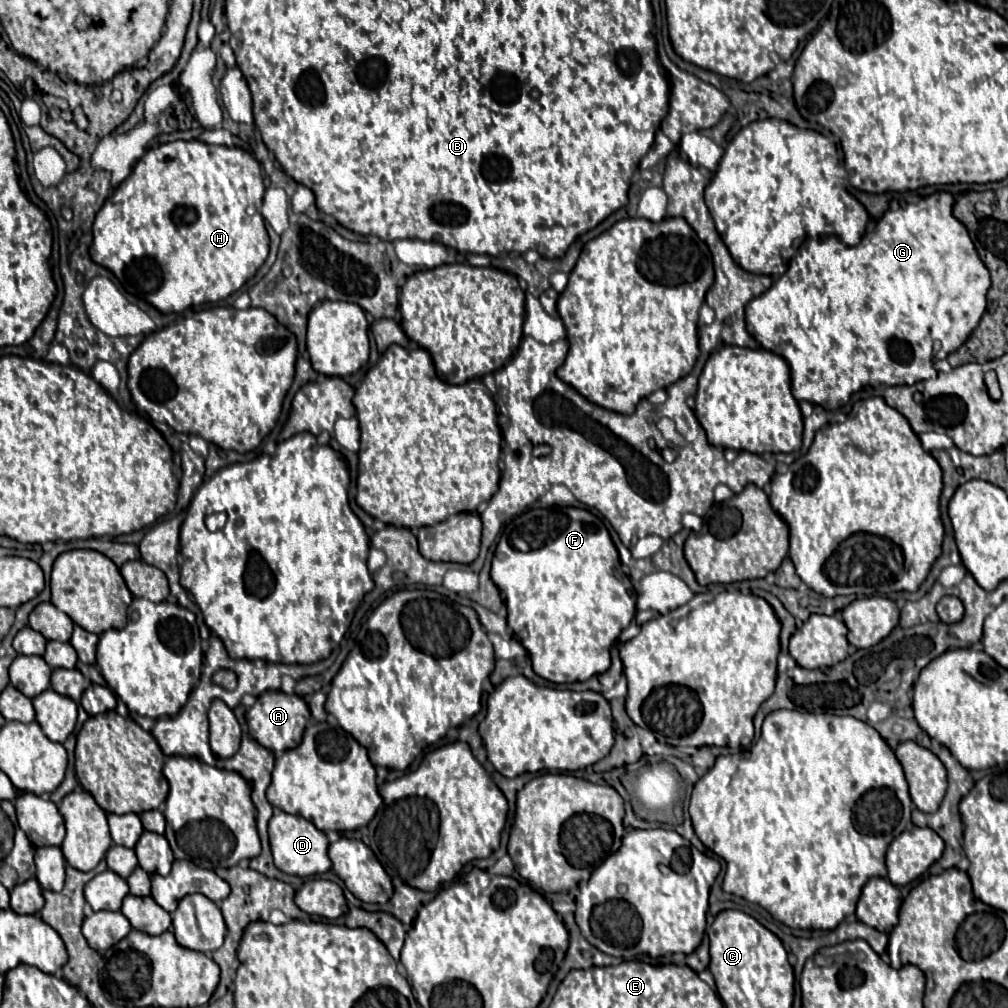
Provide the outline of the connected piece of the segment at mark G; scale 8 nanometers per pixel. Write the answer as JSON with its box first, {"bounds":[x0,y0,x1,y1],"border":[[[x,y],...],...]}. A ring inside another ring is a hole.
{"bounds":[746,191,990,411],"border":[[[948,191],[934,193],[918,203],[912,203],[904,209],[898,211],[886,211],[884,217],[876,223],[874,231],[866,233],[862,241],[856,247],[844,245],[838,237],[826,237],[826,239],[808,239],[804,245],[800,245],[796,257],[790,261],[790,267],[784,275],[778,277],[778,281],[764,291],[760,297],[752,299],[746,305],[746,329],[748,333],[762,345],[764,349],[780,355],[786,359],[790,365],[790,375],[792,375],[792,395],[798,401],[808,401],[814,405],[824,407],[826,411],[840,409],[842,405],[848,403],[850,395],[856,393],[858,389],[870,385],[870,387],[880,387],[880,385],[914,385],[918,381],[934,379],[938,376],[938,371],[933,363],[946,359],[948,353],[956,351],[974,331],[978,325],[984,309],[986,309],[986,291],[990,287],[990,273],[980,261],[974,243],[968,237],[966,227],[954,219],[952,215],[952,205],[954,205],[954,195]],[[940,341],[940,351],[934,353],[934,343]]]}

